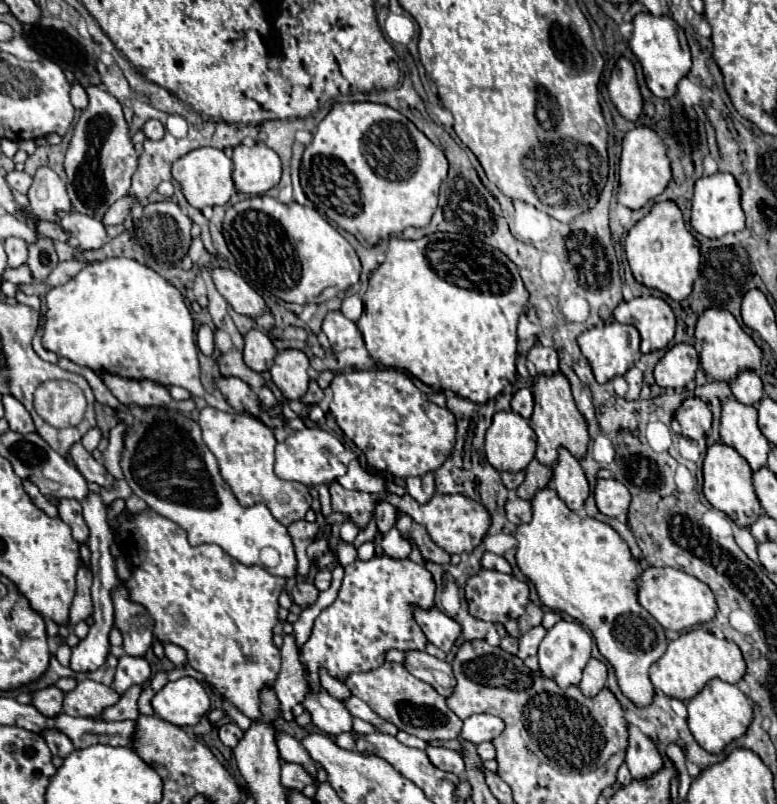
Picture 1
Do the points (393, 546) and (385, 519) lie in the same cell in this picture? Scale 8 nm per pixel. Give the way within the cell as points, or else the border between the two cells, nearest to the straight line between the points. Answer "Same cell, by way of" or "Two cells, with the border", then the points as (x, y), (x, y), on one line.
Two cells, with the border (385, 554), (384, 548), (381, 546), (381, 540), (383, 539), (384, 535), (387, 535), (387, 532), (390, 532), (395, 527)

